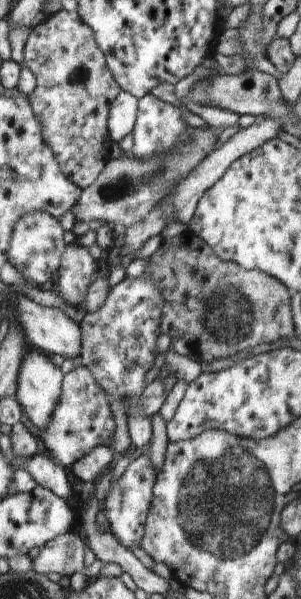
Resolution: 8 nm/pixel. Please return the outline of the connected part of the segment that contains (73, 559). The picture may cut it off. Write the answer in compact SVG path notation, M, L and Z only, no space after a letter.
M66 532L39 549L37 558L32 560L32 570L41 575L55 572L61 577L81 573L84 569L86 547L86 542L76 533Z

